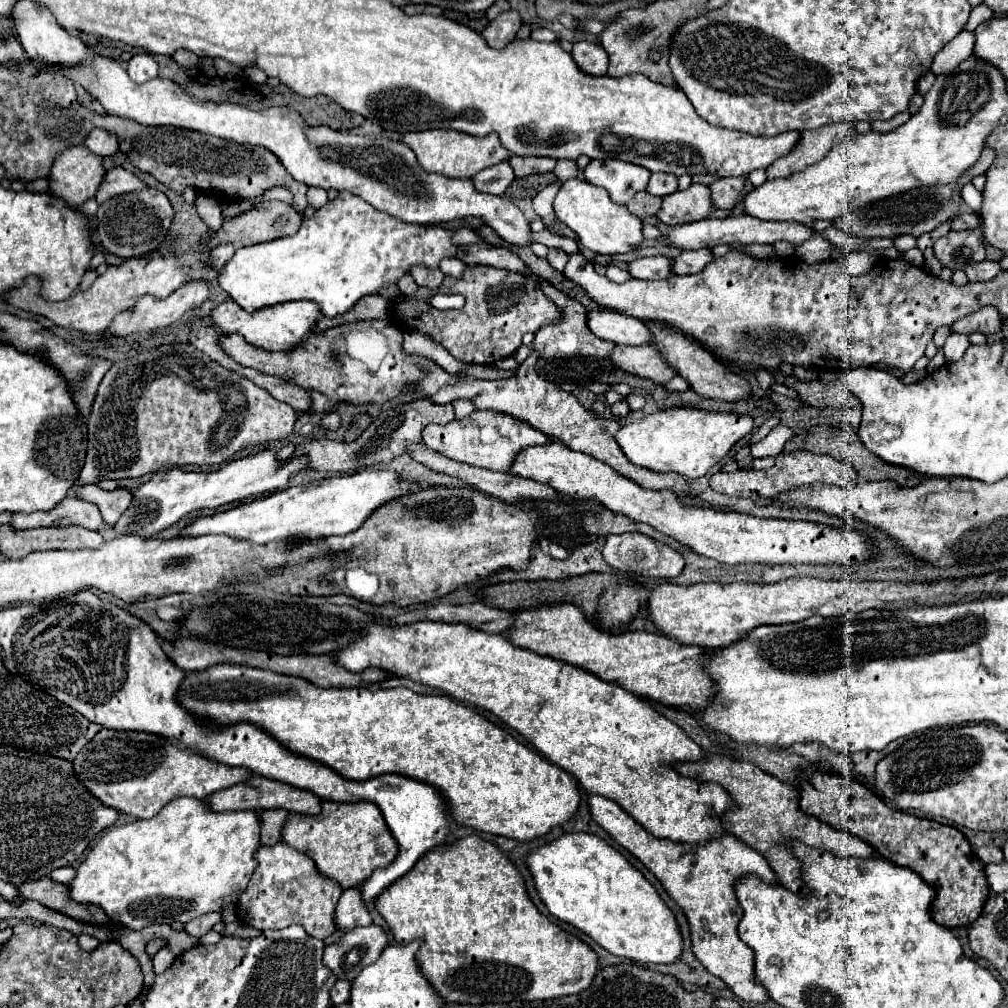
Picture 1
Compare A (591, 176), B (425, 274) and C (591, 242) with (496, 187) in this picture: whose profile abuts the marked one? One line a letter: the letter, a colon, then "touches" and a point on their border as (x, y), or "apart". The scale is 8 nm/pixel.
A: apart
B: apart
C: apart

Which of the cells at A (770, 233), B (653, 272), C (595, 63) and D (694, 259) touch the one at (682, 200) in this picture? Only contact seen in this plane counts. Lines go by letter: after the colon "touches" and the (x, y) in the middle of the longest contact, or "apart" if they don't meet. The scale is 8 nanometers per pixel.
A: touches (689, 222)
B: apart
C: apart
D: apart

